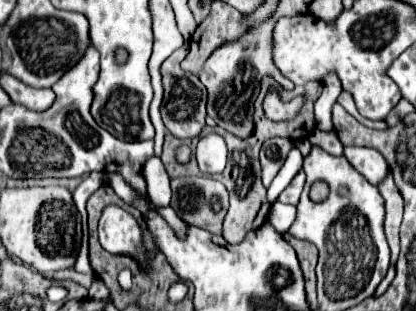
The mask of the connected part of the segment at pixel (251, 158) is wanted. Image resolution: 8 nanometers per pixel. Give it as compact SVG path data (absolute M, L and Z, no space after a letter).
M213 127L213 131L217 131L219 135L225 137L227 149L229 149L227 169L215 177L229 191L229 211L225 215L225 221L223 221L223 239L227 243L239 243L239 241L243 241L245 233L249 233L249 229L257 229L259 225L263 225L267 221L267 213L271 207L267 197L265 197L267 189L261 185L259 149L261 149L263 141L261 141L261 137L257 137L257 129L253 129L253 135L249 135L247 139L233 137L231 133L225 133L221 127Z

